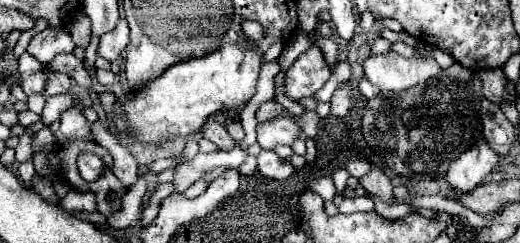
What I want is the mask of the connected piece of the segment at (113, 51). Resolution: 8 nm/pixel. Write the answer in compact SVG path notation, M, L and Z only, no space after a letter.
M121 18L111 32L101 36L97 54L103 56L105 60L113 62L113 60L119 58L119 54L125 50L127 44L129 44L129 26L127 26L127 20Z

